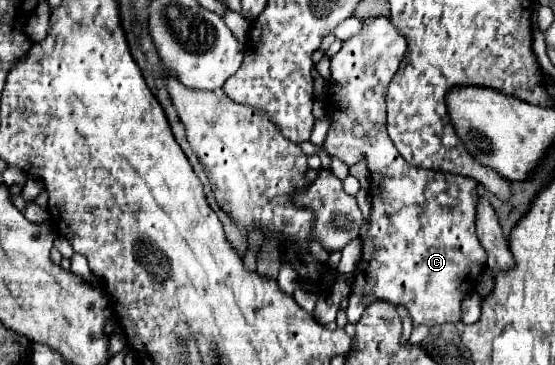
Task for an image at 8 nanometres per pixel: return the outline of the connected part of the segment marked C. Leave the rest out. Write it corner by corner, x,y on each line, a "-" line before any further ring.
385,16
363,20
361,30
343,42
341,50
331,58
331,78
327,88
327,114
331,118
331,128
325,136
325,152
339,158
347,166
361,160
367,162
371,186
371,216
369,232
363,240
363,254
351,278
351,294
347,306
347,320
357,324
363,310
373,300
387,300
395,306
407,308
413,326
441,326
447,322
459,324
461,302
467,294
475,290
475,284
485,268
487,254
475,232
475,212
477,212
477,182
467,176
443,174
417,168
407,164
397,152
385,128
385,94
391,78
399,70
405,56
407,42
393,28
391,20

